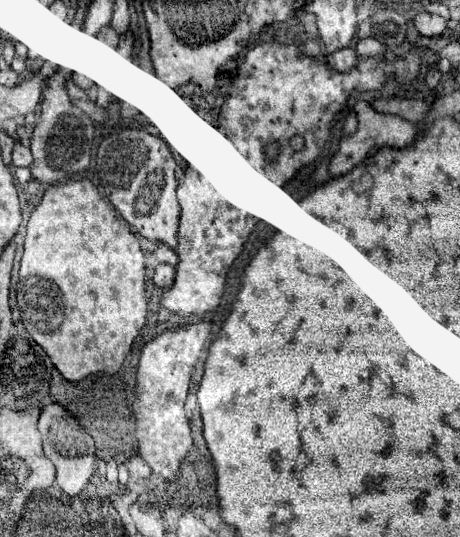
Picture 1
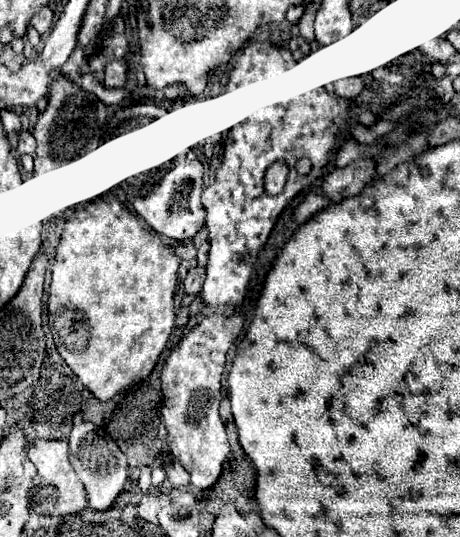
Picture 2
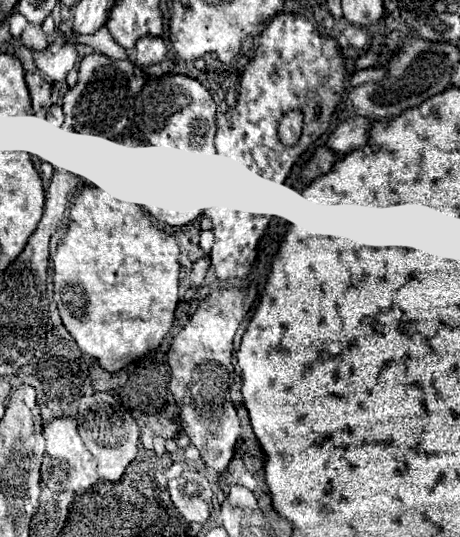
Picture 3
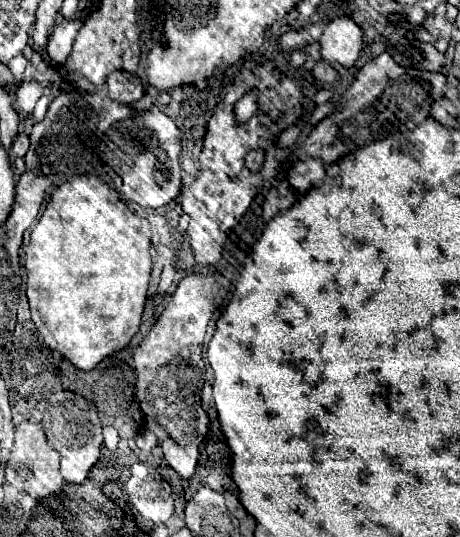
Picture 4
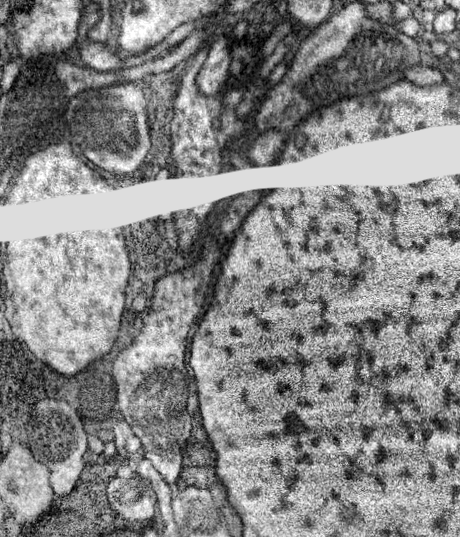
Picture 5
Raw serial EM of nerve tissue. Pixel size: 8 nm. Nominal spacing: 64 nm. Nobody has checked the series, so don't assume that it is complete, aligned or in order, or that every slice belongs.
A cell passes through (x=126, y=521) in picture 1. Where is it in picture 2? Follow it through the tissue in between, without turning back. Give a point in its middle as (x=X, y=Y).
(x=149, y=508)

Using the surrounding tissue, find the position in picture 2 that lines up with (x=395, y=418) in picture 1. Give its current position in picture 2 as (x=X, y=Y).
(x=431, y=431)

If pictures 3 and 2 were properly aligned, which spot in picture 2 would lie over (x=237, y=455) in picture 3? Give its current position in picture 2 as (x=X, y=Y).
(x=227, y=474)

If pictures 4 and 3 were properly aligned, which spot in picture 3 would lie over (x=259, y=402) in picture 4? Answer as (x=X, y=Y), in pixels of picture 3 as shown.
(x=290, y=405)

